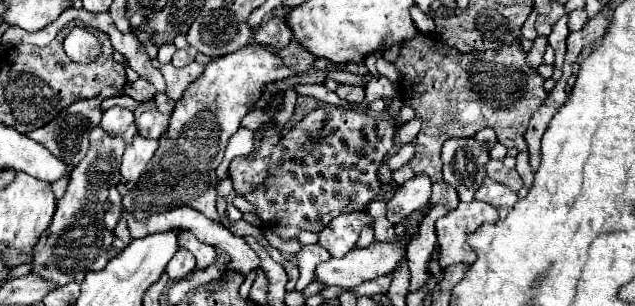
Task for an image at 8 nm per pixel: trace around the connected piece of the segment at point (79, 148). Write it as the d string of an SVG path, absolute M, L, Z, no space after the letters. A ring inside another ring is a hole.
M108 86L104 88L96 98L88 98L88 100L80 100L72 106L68 106L66 110L60 112L58 118L54 118L50 124L34 130L34 132L28 132L28 138L32 138L34 142L40 142L42 146L46 146L56 158L60 158L62 162L66 164L78 164L86 152L88 152L88 134L92 128L96 128L100 124L100 118L102 118L102 110L100 110L100 104L110 98L110 96L122 96L124 90L120 88L114 88L114 86Z

